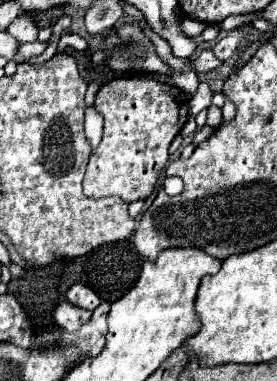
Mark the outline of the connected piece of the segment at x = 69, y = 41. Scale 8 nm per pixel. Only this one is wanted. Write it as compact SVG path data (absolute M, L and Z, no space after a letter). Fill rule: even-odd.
M64 34L60 38L60 42L58 42L58 52L64 52L66 48L72 48L72 50L88 50L88 42L77 34Z

